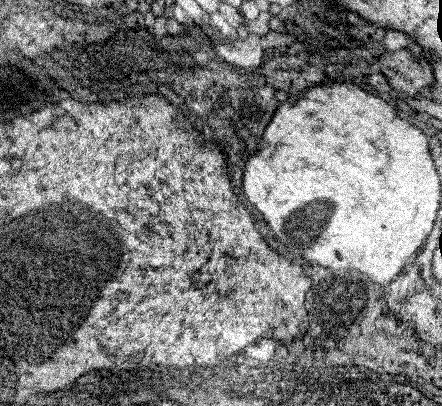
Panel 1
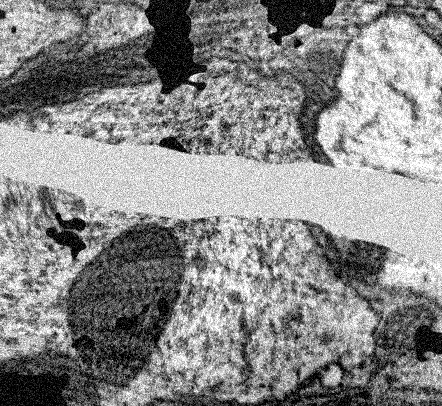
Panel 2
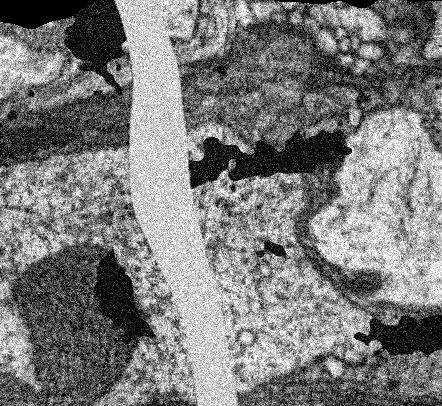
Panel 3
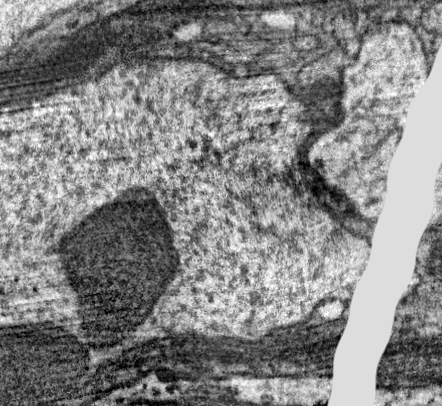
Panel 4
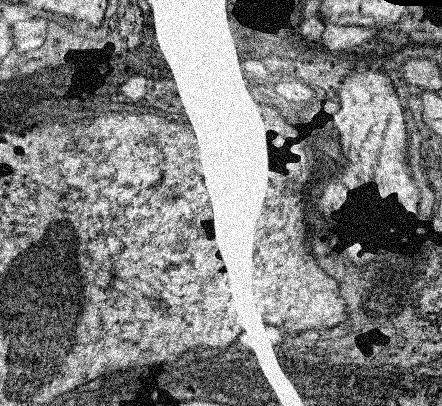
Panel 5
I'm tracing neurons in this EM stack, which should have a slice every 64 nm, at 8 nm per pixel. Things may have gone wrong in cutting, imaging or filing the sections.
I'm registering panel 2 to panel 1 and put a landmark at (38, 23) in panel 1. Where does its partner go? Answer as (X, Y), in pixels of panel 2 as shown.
(107, 24)

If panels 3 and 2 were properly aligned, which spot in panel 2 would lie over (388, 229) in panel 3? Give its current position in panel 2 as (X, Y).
(406, 139)

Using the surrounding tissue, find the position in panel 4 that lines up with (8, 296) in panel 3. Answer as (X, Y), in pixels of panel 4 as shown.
(47, 249)

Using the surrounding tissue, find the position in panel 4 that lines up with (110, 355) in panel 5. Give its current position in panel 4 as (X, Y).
(191, 315)

